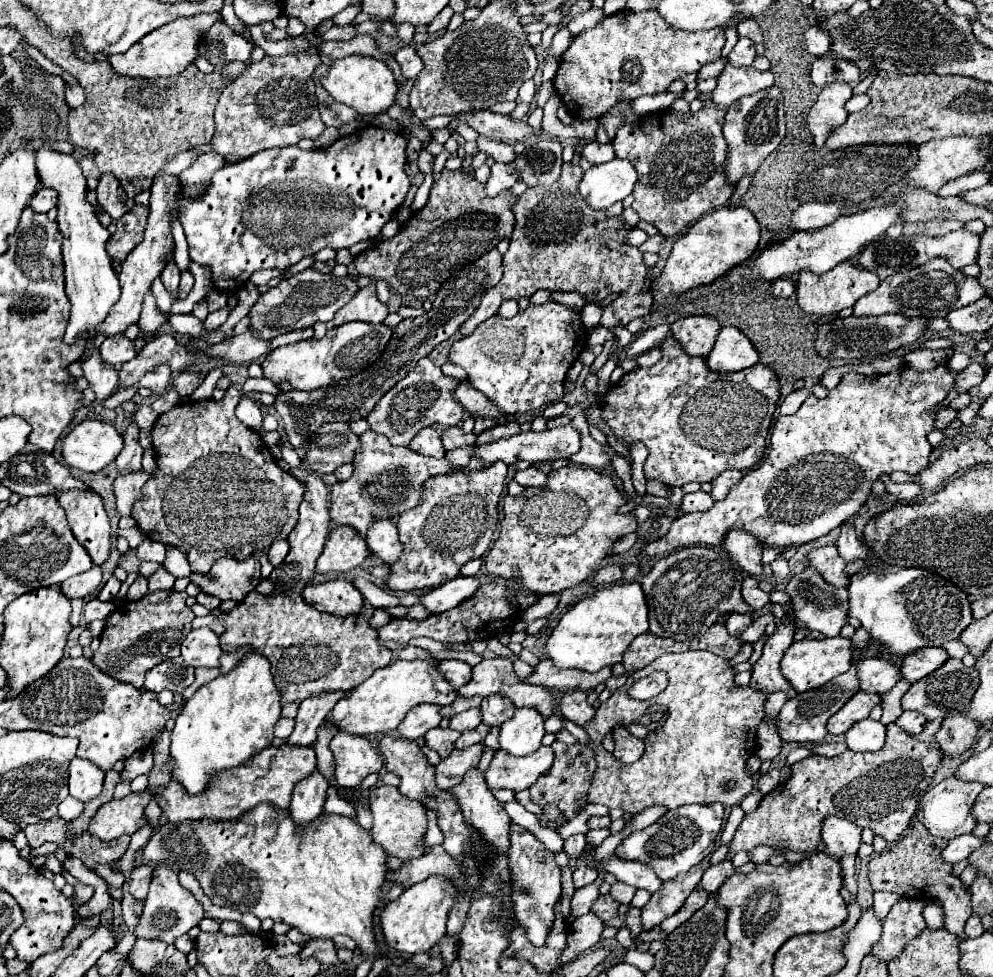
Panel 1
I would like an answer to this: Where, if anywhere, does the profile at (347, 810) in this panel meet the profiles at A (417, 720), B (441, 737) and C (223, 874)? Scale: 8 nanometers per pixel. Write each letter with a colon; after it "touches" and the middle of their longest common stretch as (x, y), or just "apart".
A: apart
B: apart
C: touches (342, 814)

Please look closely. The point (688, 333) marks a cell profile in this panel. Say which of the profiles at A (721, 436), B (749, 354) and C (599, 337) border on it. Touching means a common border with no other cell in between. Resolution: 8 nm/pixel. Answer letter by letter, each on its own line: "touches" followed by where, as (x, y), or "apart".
A: touches (683, 349)
B: touches (715, 342)
C: apart

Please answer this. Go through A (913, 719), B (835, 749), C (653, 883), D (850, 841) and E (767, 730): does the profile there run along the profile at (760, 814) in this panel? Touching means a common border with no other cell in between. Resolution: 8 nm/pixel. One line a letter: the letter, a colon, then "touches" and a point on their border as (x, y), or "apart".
A: touches (908, 732)
B: touches (830, 756)
C: apart
D: touches (840, 817)
E: apart

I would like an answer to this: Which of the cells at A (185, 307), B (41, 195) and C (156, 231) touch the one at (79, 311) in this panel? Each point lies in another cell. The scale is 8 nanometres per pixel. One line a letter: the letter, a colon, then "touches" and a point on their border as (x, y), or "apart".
A: apart
B: touches (53, 190)
C: touches (113, 303)

